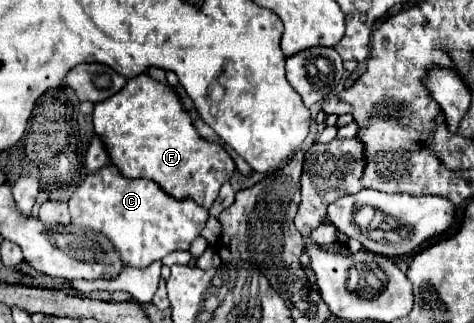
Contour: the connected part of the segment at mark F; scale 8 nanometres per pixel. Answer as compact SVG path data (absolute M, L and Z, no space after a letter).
M148 74L130 78L118 94L94 104L92 124L110 162L122 176L152 180L168 196L176 200L190 198L206 210L214 204L220 186L228 182L236 170L232 158L220 144L206 142L198 136L178 94Z

